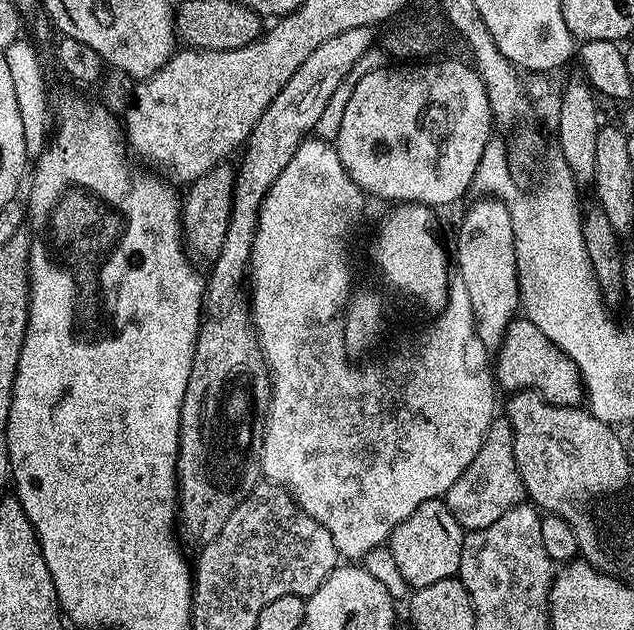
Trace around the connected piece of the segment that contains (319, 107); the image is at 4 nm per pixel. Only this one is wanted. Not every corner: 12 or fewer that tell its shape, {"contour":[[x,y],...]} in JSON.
{"contour":[[368,25],[303,59],[249,132],[223,247],[205,277],[220,311],[246,276],[271,183],[327,99],[374,48]]}

